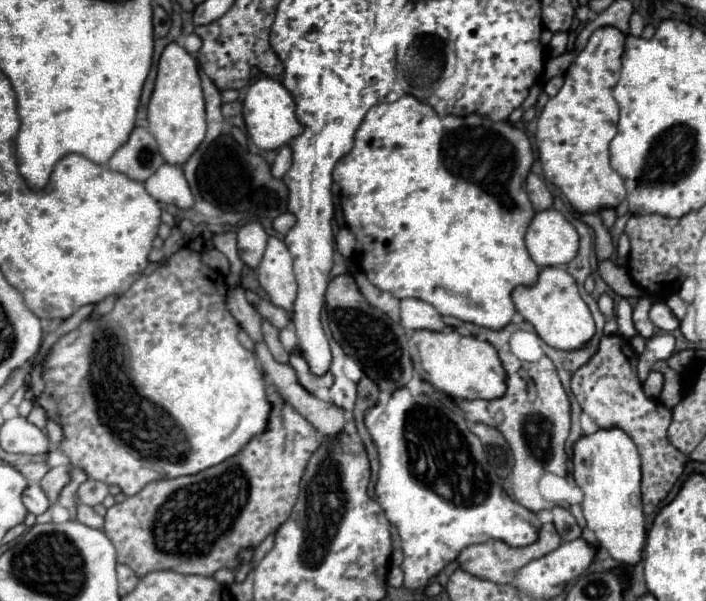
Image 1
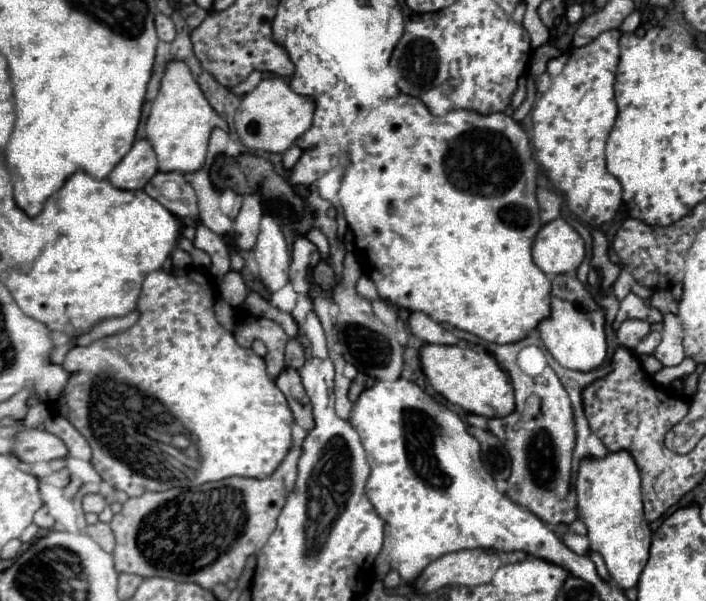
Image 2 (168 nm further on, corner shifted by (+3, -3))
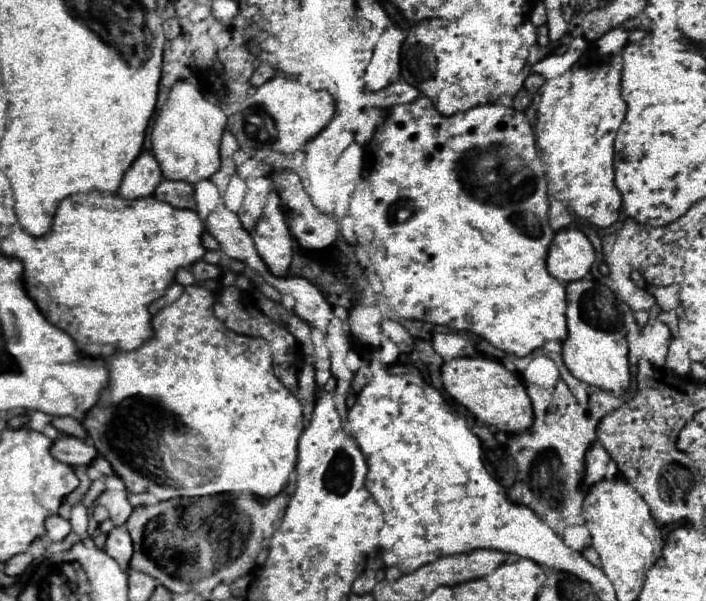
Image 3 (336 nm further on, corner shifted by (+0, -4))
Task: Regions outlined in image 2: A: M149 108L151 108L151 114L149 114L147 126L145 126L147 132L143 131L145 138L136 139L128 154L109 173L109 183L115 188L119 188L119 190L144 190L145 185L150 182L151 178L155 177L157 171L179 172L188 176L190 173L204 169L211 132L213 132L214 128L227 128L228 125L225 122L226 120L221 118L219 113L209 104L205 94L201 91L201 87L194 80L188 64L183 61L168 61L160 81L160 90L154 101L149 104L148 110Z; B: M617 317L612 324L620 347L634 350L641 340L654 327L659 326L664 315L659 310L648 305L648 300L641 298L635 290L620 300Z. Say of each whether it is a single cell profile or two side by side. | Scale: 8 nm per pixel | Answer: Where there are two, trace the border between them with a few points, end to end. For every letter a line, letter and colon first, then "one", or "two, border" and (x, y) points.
A: two, border (144, 138), (150, 144), (155, 154), (158, 170)
B: two, border (653, 327), (644, 319), (627, 318), (617, 329)

